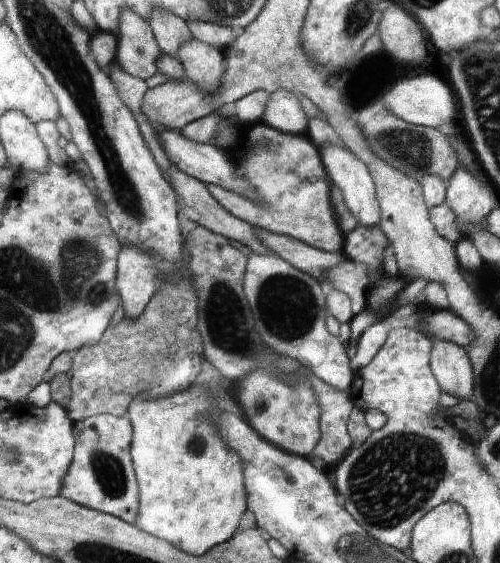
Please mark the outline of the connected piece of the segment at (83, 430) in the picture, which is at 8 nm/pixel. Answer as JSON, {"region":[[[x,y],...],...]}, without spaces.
{"region":[[[101,414],[91,415],[74,424],[75,434],[79,434],[79,446],[74,446],[75,466],[71,466],[71,474],[67,474],[67,482],[63,482],[62,498],[135,524],[139,492],[130,456],[130,419]]]}

